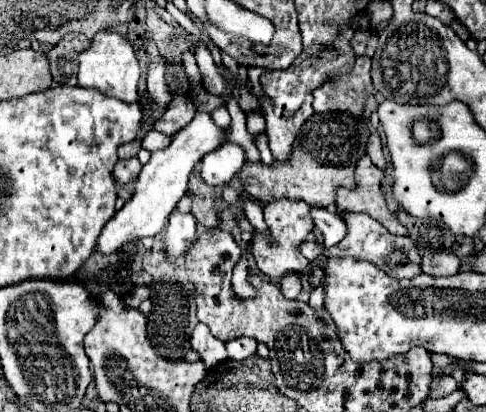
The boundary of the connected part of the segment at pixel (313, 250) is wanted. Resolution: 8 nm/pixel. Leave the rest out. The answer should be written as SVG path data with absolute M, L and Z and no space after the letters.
M303 241L301 243L301 253L309 259L309 262L313 262L325 255L325 248L323 245L315 243L315 241Z

